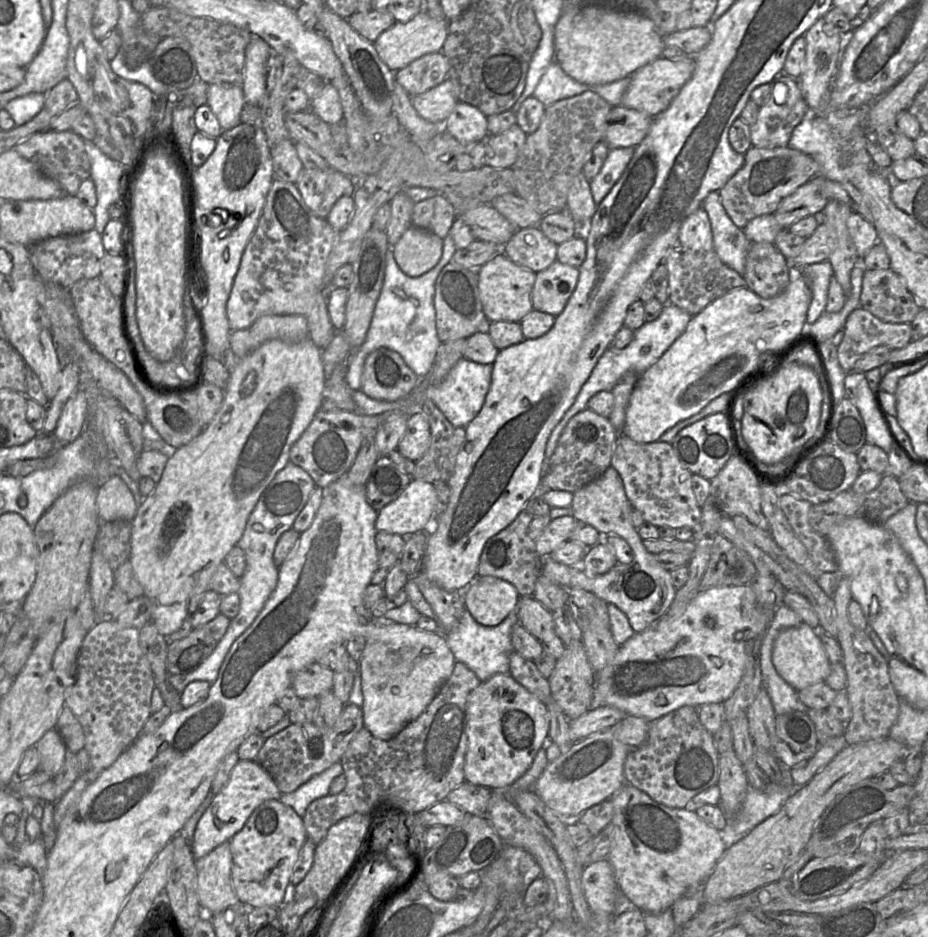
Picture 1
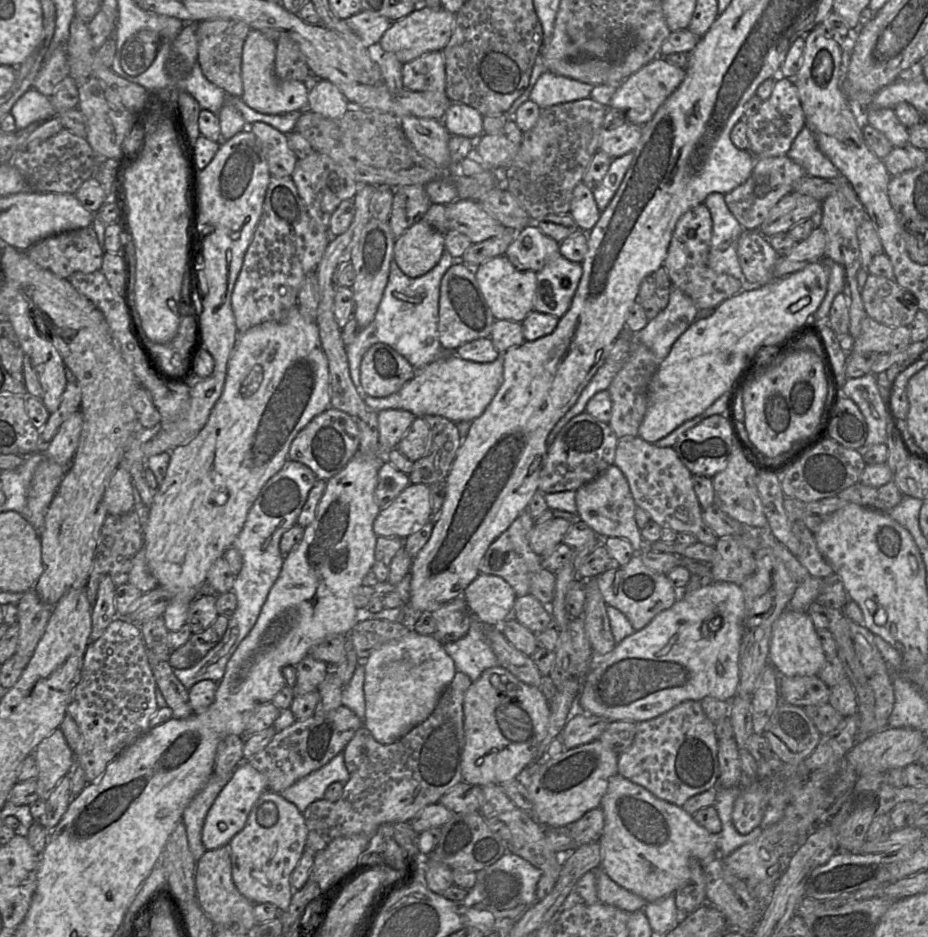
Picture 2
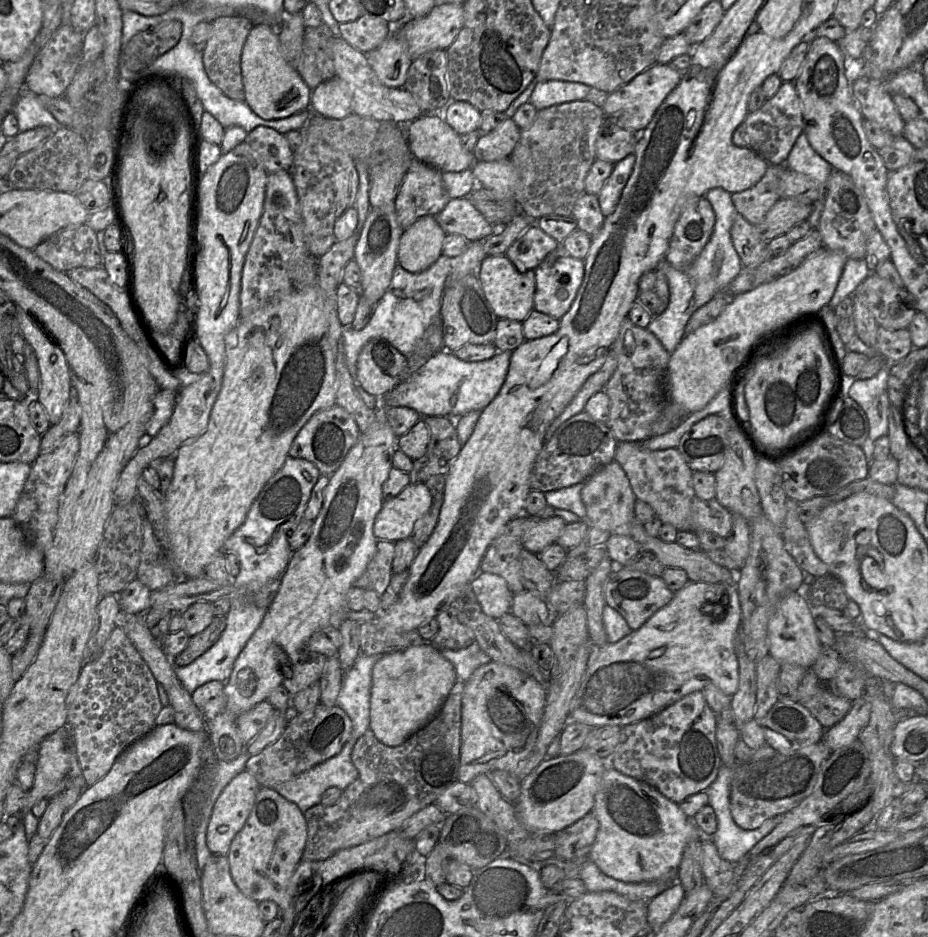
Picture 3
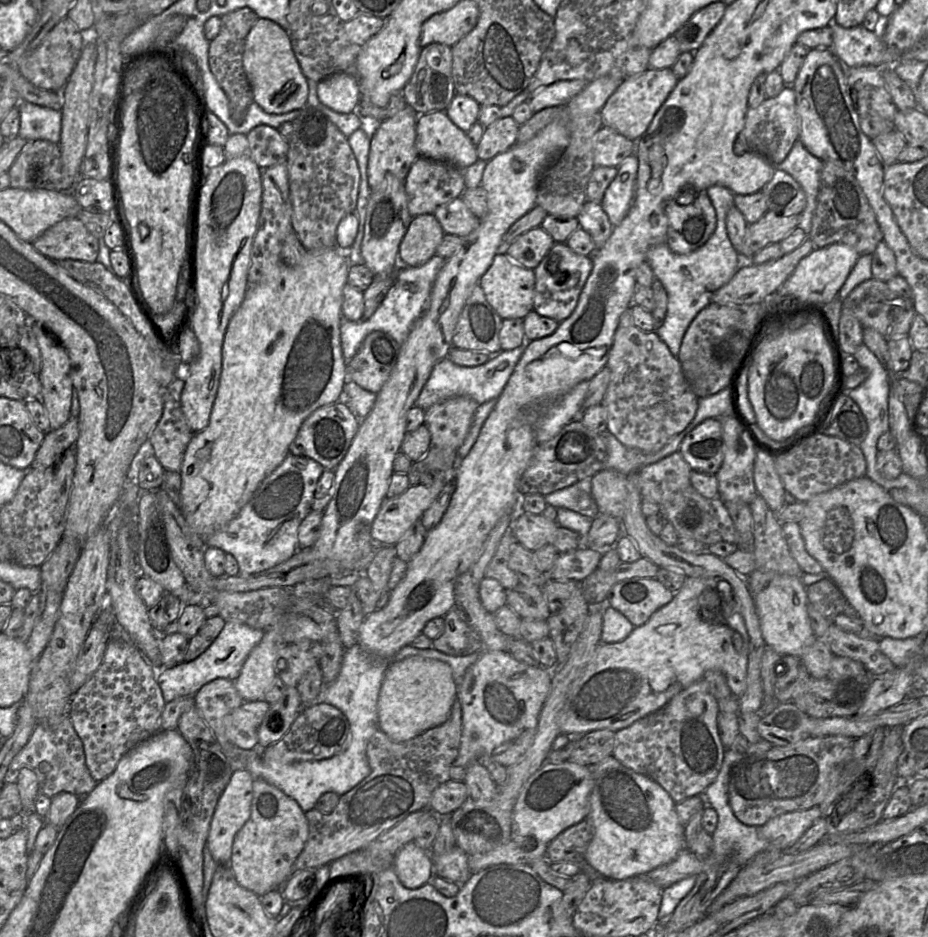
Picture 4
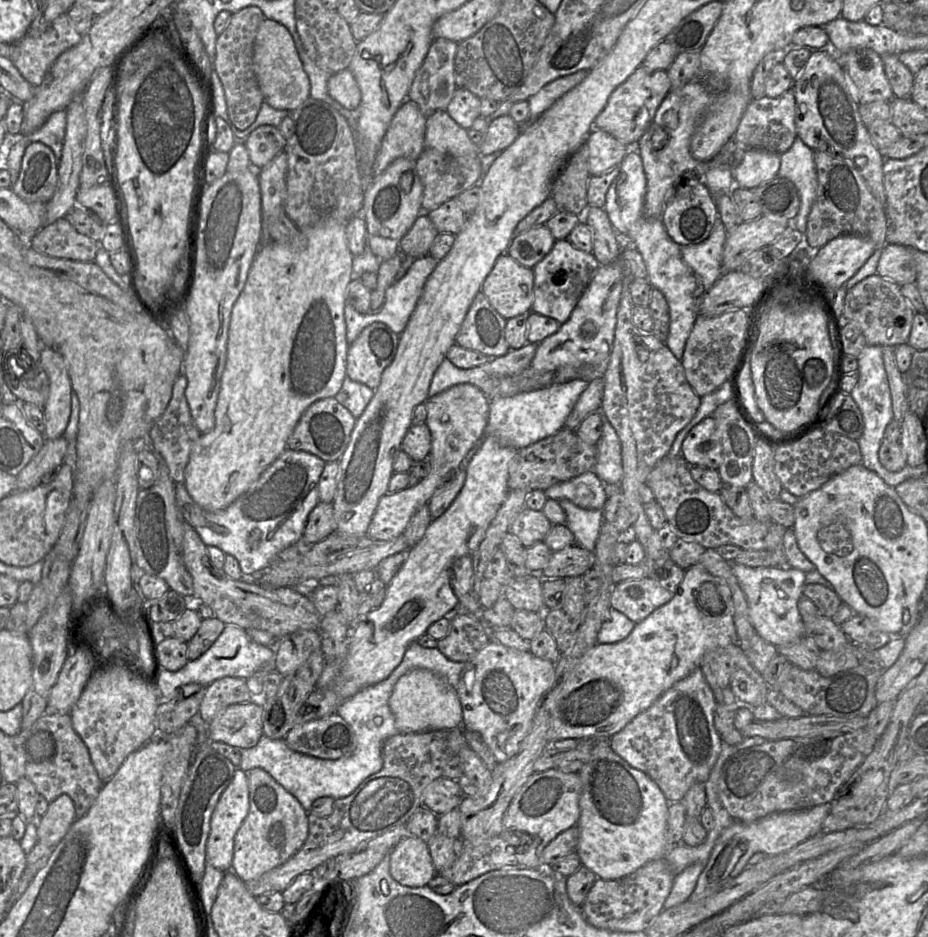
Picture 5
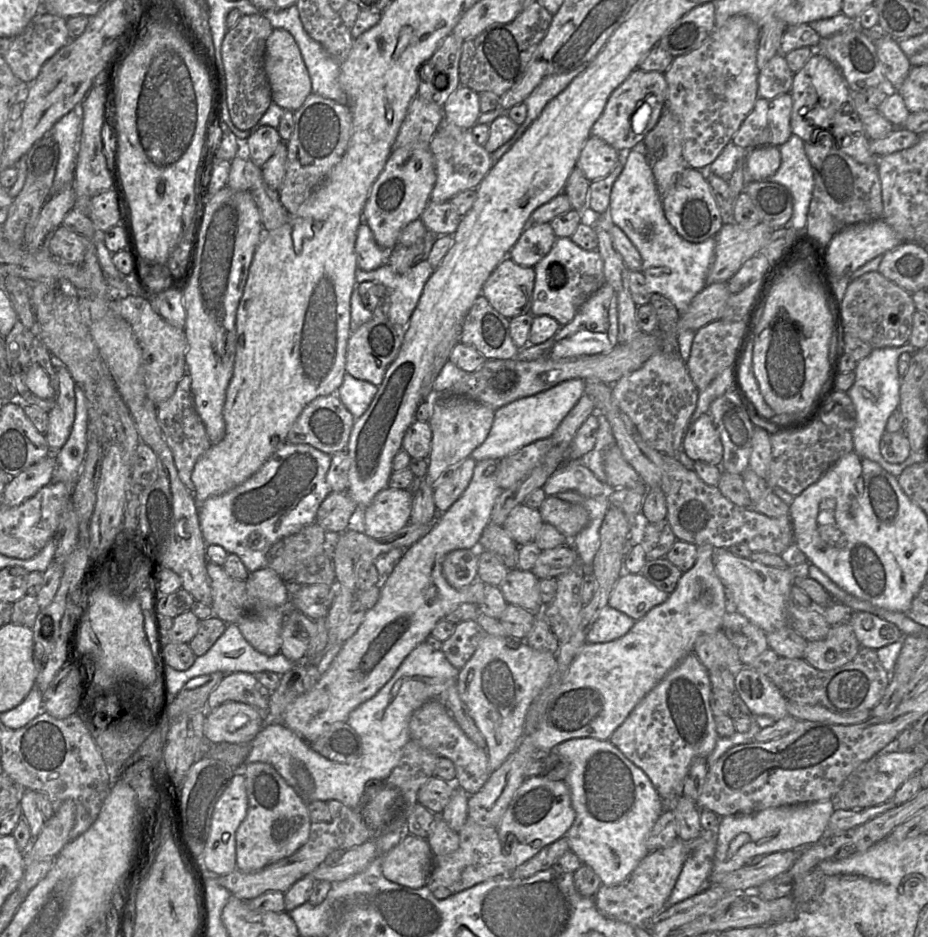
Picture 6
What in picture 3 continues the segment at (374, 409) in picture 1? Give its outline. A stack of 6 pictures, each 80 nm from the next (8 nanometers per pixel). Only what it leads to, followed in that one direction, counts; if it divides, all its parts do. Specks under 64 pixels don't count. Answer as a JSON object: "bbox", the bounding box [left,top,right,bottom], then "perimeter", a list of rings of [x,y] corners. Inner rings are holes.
{"bbox":[380,350,511,446],"perimeter":[[[442,350],[394,389],[380,397],[381,406],[408,407],[417,411],[421,417],[457,418],[455,427],[460,444],[463,446],[472,435],[481,411],[500,391],[507,376],[510,358],[511,351],[498,351],[490,359],[466,362],[452,352]]]}

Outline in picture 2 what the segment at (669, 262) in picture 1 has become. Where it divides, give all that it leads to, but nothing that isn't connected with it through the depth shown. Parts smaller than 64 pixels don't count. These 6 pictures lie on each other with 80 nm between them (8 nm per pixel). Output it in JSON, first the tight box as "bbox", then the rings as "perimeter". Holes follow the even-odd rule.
{"bbox":[664,203,742,310],"perimeter":[[[704,203],[685,212],[677,221],[664,259],[671,284],[691,298],[698,310],[714,309],[724,300],[742,291],[742,282],[728,274],[717,273],[708,265],[712,236],[712,218]]]}

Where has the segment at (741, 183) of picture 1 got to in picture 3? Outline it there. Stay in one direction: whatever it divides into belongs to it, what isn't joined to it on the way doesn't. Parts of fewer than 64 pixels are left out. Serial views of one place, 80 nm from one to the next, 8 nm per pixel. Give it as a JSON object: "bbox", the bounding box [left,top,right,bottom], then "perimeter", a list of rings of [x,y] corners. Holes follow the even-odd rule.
{"bbox":[731,164,786,225],"perimeter":[[[769,164],[758,183],[747,190],[731,193],[735,209],[752,225],[760,224],[780,199],[780,179],[783,168],[786,167]]]}

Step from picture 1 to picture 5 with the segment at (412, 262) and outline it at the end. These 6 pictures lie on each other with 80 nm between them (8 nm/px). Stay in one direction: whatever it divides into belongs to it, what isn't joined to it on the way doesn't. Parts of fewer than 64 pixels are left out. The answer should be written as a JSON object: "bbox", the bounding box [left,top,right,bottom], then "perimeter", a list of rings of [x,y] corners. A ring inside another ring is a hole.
{"bbox":[400,213,439,259],"perimeter":[[[421,213],[401,239],[400,250],[416,259],[426,256],[439,234],[427,213]]]}

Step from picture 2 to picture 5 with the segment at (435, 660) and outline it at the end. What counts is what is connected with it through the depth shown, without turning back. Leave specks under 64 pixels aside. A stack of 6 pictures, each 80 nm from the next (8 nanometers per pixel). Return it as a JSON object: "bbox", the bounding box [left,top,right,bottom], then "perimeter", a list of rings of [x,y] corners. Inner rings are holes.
{"bbox":[389,669,462,733],"perimeter":[[[412,669],[398,679],[389,698],[389,707],[399,733],[462,727],[462,707],[457,690],[442,676],[426,669]]]}

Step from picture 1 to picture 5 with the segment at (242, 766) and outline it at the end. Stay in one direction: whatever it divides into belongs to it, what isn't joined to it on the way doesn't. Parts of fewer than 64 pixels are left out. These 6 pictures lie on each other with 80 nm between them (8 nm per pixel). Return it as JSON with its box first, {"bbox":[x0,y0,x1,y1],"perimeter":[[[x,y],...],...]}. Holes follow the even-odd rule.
{"bbox":[206,768,249,872],"perimeter":[[[236,768],[234,776],[221,794],[211,817],[211,827],[206,843],[206,862],[223,872],[231,870],[234,855],[234,838],[249,812],[247,772]]]}

